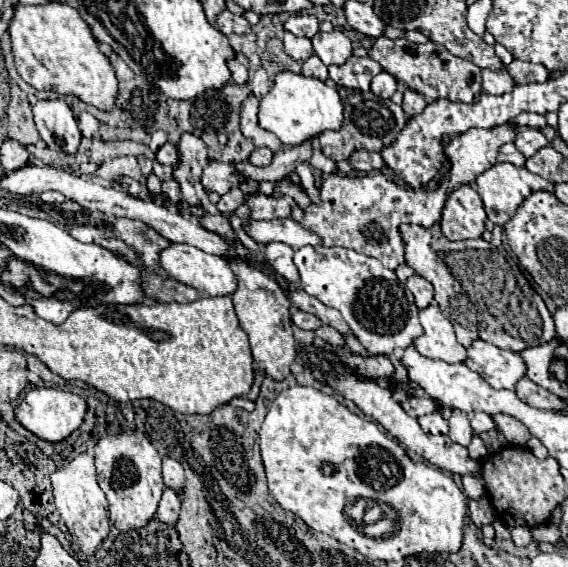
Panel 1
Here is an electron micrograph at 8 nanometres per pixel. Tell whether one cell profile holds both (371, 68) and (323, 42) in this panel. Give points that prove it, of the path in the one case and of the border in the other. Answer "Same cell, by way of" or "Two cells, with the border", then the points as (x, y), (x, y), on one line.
Two cells, with the border (328, 66), (343, 65), (353, 55)

